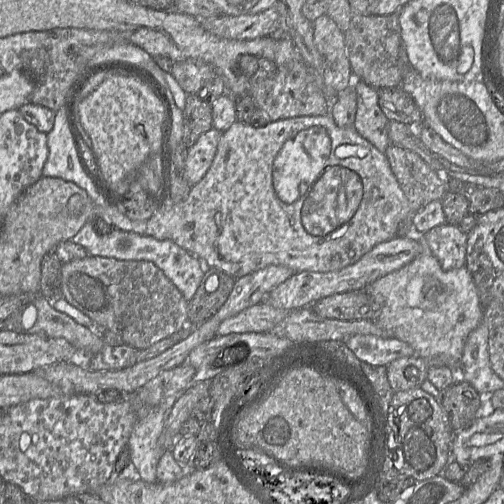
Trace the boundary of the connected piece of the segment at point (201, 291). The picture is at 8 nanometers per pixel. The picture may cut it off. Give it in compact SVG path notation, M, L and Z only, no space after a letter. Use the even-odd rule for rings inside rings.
M219 268L207 269L197 291L188 301L189 321L199 325L215 315L227 301L235 281L235 277Z

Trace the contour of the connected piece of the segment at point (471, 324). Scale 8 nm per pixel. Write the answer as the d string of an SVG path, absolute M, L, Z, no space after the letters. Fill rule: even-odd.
M422 244L421 252L409 264L377 279L364 290L380 307L374 321L392 337L408 343L424 359L460 361L468 335L484 321L476 283L467 266L443 270L427 244ZM414 277L423 278L417 306L411 306L407 296L407 286Z

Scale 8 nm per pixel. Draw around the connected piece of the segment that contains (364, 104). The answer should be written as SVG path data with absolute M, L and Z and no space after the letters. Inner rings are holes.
M359 79L354 80L351 86L357 94L357 112L353 126L363 138L385 153L391 144L388 135L389 120L379 105L378 90Z

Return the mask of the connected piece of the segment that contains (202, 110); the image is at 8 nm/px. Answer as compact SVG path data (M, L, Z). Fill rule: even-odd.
M187 94L183 110L183 138L187 147L213 127L211 103L200 99L197 94Z

